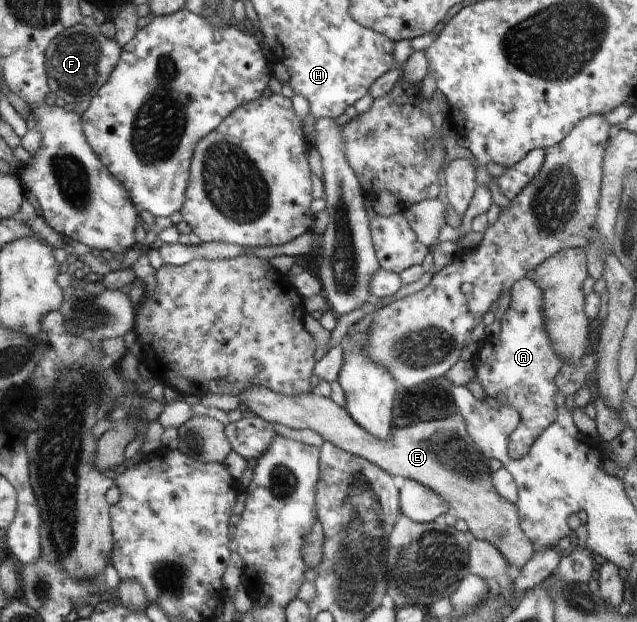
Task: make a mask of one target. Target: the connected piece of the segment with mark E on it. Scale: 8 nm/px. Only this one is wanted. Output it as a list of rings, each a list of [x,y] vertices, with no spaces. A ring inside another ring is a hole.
[[[254,386],[240,396],[242,408],[268,423],[295,430],[311,429],[319,433],[324,442],[333,443],[343,451],[377,465],[393,478],[413,479],[433,489],[447,501],[449,512],[465,521],[476,540],[491,543],[499,551],[514,573],[534,554],[527,535],[519,525],[517,507],[495,493],[490,481],[492,469],[485,465],[487,461],[483,461],[482,453],[473,445],[465,429],[465,421],[456,411],[453,417],[441,421],[415,423],[408,427],[394,425],[391,437],[387,441],[379,441],[361,429],[345,408],[317,392],[299,397],[284,396],[263,386]]]

